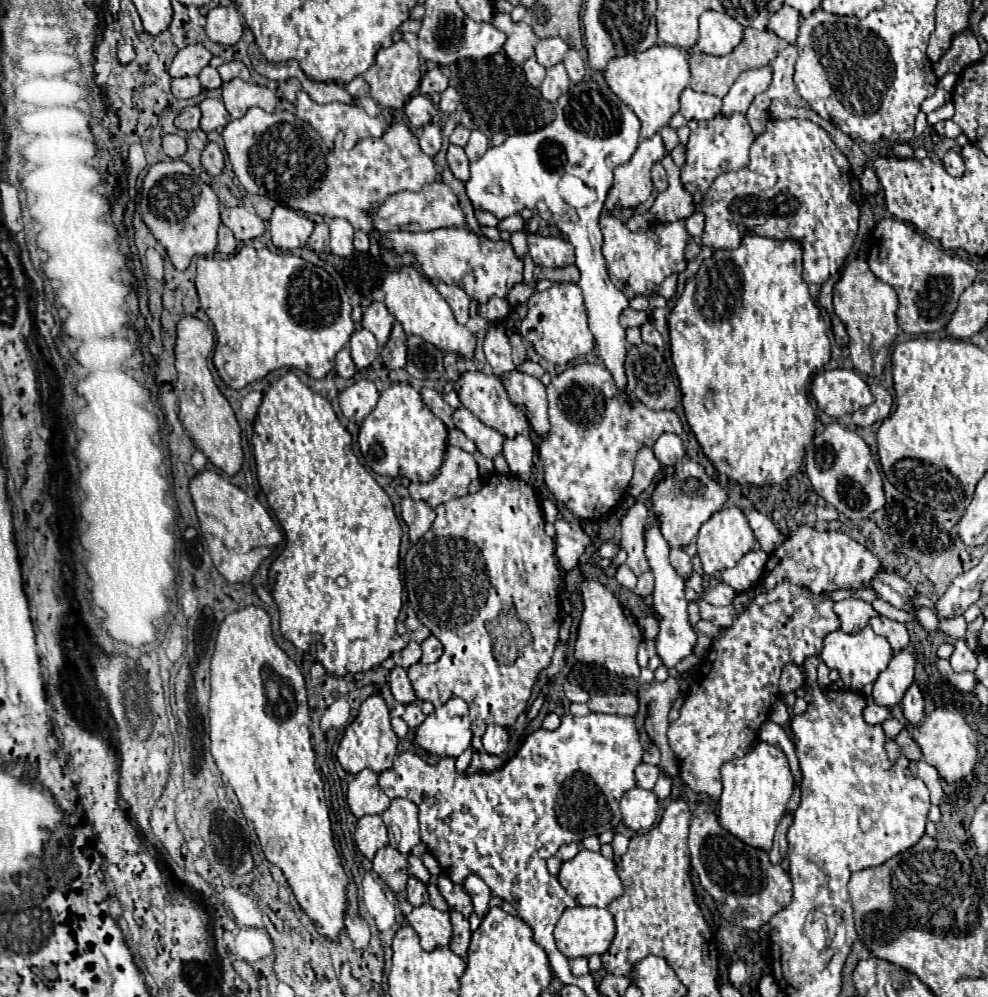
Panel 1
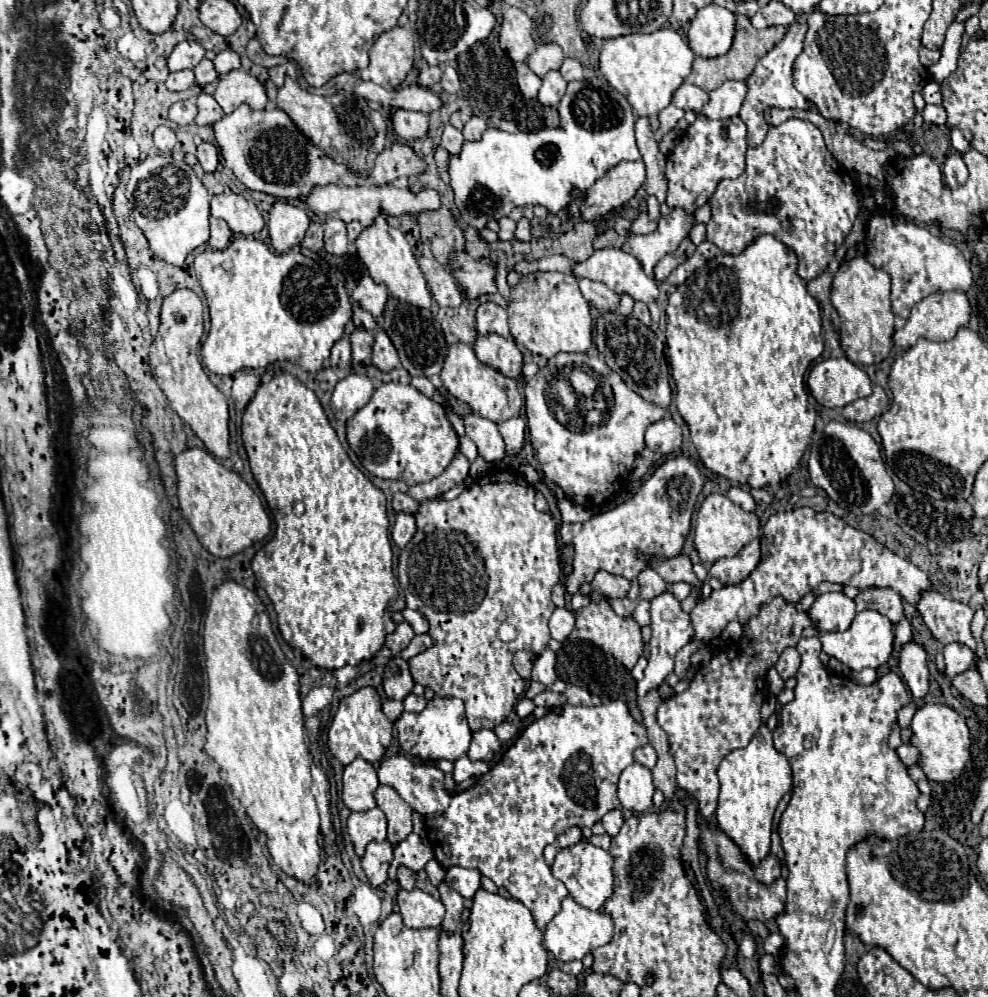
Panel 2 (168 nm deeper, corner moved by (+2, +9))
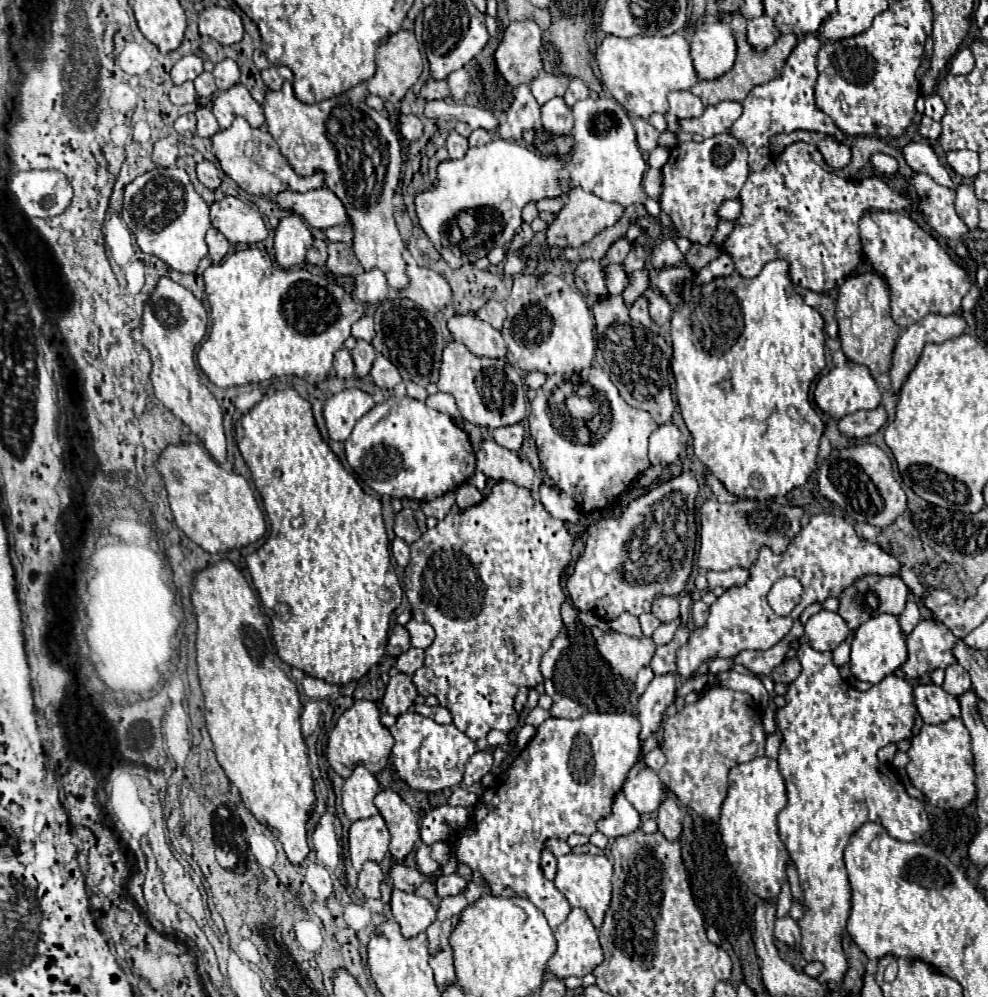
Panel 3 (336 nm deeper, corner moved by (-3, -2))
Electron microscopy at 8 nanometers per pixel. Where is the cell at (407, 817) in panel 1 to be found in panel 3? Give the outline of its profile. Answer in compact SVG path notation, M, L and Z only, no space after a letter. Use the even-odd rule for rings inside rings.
M392 789L380 791L374 803L388 825L392 857L396 861L404 861L420 843L418 815Z

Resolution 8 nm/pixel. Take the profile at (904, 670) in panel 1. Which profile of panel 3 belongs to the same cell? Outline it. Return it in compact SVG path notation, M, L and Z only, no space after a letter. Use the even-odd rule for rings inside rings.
M908 601L904 613L900 615L898 621L900 621L900 627L902 627L904 635L910 635L912 629L920 623L920 611L918 611L918 605L916 605L914 601Z

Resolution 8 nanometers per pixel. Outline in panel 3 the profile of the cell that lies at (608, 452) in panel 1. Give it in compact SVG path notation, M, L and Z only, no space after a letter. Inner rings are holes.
M590 367L586 369L586 383L596 387L600 393L606 395L610 407L612 407L612 423L608 433L602 437L602 441L594 445L582 445L574 443L570 439L562 439L562 433L554 429L550 423L548 413L548 397L544 391L540 391L534 401L530 403L530 431L532 439L536 441L538 455L542 461L542 467L546 469L548 477L554 481L558 489L568 493L582 511L596 511L604 509L608 503L612 503L616 497L620 497L626 487L650 467L648 461L648 437L658 425L654 427L654 419L636 407L630 407L620 395L616 385L608 379L608 375L602 371L602 367Z

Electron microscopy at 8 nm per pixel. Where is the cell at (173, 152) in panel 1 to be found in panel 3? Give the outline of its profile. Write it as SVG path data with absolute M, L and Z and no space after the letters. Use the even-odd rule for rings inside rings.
M158 139L154 143L154 151L152 151L152 159L158 167L172 167L174 161L178 157L178 147L172 145L168 139Z

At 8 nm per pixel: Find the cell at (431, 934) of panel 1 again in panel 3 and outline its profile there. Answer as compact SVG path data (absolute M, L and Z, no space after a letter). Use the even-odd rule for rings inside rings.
M394 889L390 905L394 919L402 927L402 935L406 939L424 933L436 921L436 909L432 907L432 903L414 893L404 893L400 889Z

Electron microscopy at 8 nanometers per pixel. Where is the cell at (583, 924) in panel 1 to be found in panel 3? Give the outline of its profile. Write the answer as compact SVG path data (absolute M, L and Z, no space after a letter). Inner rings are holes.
M572 909L572 913L568 915L568 919L558 929L554 929L554 937L556 937L558 947L556 947L556 953L548 961L548 969L558 979L566 979L570 975L584 977L586 973L592 973L604 961L604 951L602 951L600 941L598 941L598 931L592 925L592 921L588 919L586 911Z

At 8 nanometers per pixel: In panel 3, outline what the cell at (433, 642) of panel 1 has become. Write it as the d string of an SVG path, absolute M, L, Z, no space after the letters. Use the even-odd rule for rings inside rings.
M410 647L406 653L402 653L396 659L396 669L406 675L414 675L414 671L420 669L422 665L424 665L424 649L416 649L416 647Z

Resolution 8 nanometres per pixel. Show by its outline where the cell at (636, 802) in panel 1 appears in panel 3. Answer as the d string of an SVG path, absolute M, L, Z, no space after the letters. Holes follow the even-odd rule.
M644 767L636 777L628 779L622 787L622 793L630 801L630 805L640 813L640 815L650 815L658 809L662 797L664 797L664 783L660 777Z

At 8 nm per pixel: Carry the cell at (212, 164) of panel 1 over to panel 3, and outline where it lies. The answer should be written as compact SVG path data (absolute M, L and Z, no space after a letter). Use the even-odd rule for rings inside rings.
M202 161L196 165L196 173L198 173L198 179L208 187L208 189L218 189L220 187L220 175L218 175L218 169L212 161Z

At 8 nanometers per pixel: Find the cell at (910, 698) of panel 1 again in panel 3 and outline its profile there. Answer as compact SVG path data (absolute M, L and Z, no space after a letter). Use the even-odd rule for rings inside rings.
M920 621L914 631L906 637L908 659L902 671L908 679L922 679L936 667L948 667L956 661L952 647L956 637L942 623Z

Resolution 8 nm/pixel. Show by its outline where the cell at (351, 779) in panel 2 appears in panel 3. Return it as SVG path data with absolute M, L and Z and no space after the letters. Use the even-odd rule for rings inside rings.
M358 765L354 773L344 781L342 789L342 807L350 821L368 819L378 813L374 797L380 793L378 779L364 767Z

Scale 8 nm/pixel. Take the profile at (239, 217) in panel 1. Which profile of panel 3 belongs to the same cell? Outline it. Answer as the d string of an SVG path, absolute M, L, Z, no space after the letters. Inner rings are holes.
M224 197L210 205L212 227L236 245L256 245L268 237L268 229L260 213L246 201L236 197Z

